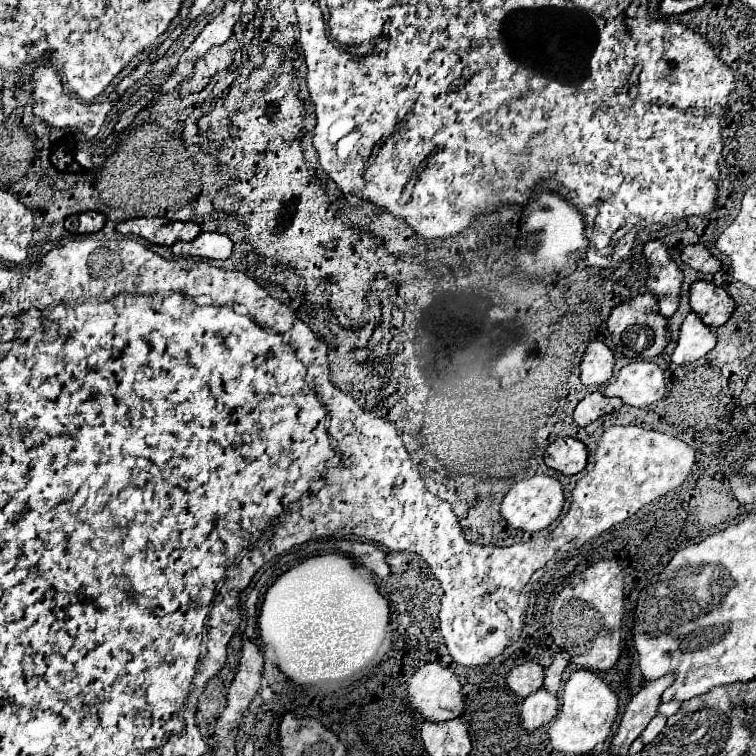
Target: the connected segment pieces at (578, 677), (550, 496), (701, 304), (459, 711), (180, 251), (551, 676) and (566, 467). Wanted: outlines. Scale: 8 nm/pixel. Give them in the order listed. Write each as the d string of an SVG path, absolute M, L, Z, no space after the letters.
M585 669L573 673L563 687L559 715L549 725L549 739L553 749L563 753L587 753L597 743L605 743L605 739L611 735L617 711L619 711L619 697L601 677Z
M535 475L531 479L523 479L523 481L515 483L509 489L509 493L505 495L505 499L501 503L501 515L515 529L541 531L541 529L547 529L559 517L563 505L565 505L565 493L563 493L563 485L559 483L559 479Z
M697 281L691 287L691 307L701 315L705 325L721 327L731 317L735 301L723 287L717 287L709 281Z
M427 663L425 667L417 669L417 673L409 679L409 699L411 705L429 721L449 721L465 713L465 695L461 693L461 683L455 673L441 663Z
M201 233L195 241L177 241L171 249L175 255L195 255L225 261L233 253L233 241L223 233Z
M561 653L545 669L545 689L549 689L549 693L555 693L555 697L559 695L559 689L561 689L561 683L563 683L563 671L565 671L567 665L569 665L569 659L567 659L565 653Z
M573 437L557 439L547 447L545 463L563 475L575 475L587 465L587 447Z

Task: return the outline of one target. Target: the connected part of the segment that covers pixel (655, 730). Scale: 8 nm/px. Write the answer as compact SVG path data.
M657 715L657 717L647 725L647 729L641 733L643 743L651 743L651 741L653 741L661 731L663 731L665 723L667 723L667 717L665 717L665 715Z

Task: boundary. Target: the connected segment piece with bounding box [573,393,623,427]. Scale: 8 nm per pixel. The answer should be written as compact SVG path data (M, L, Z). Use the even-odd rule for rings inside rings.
M591 393L575 407L573 419L575 419L577 425L585 427L585 425L593 423L595 419L599 419L599 417L603 417L607 413L619 411L621 407L623 407L621 399L609 399L603 393Z

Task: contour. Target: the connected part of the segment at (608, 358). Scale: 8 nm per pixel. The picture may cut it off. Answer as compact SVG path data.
M591 341L581 361L581 383L603 385L613 377L613 367L615 367L613 351L601 341Z

